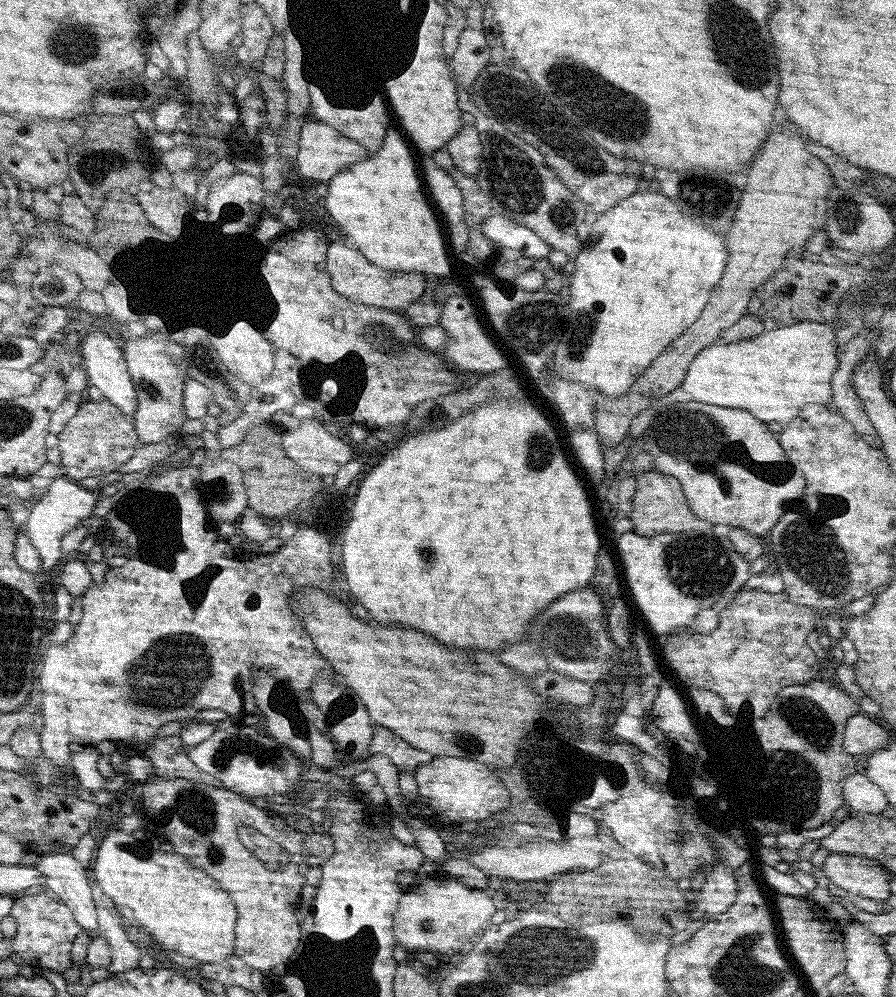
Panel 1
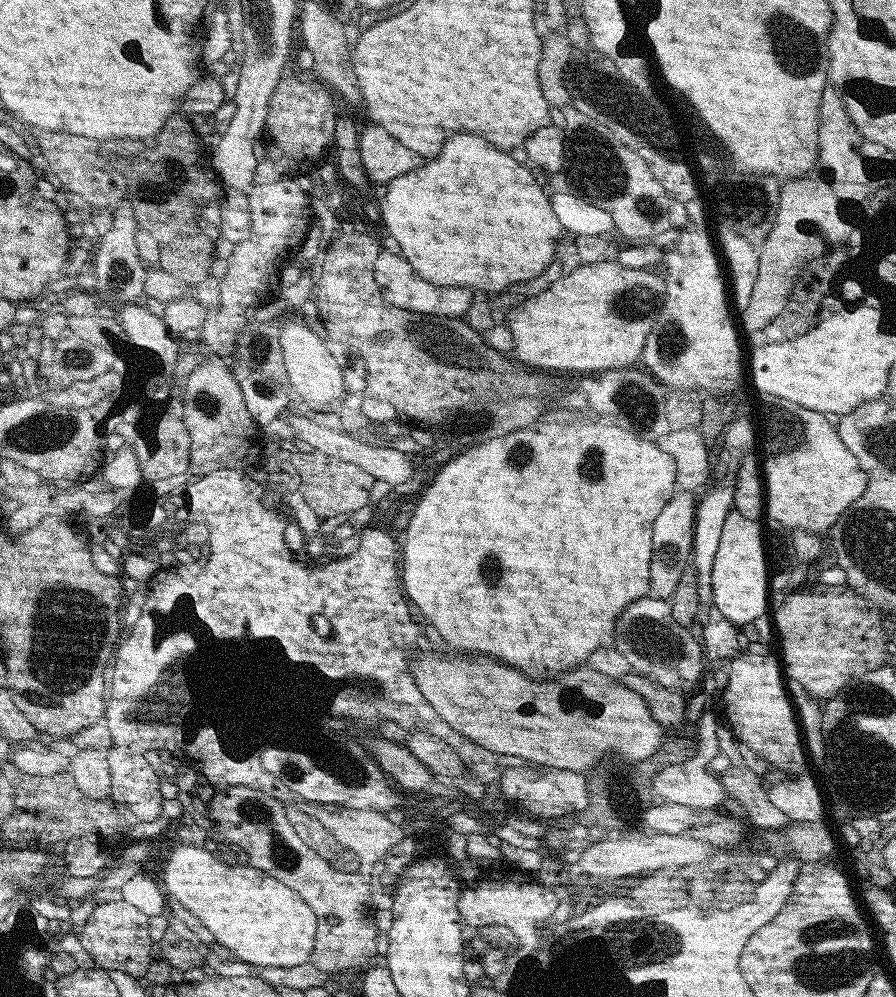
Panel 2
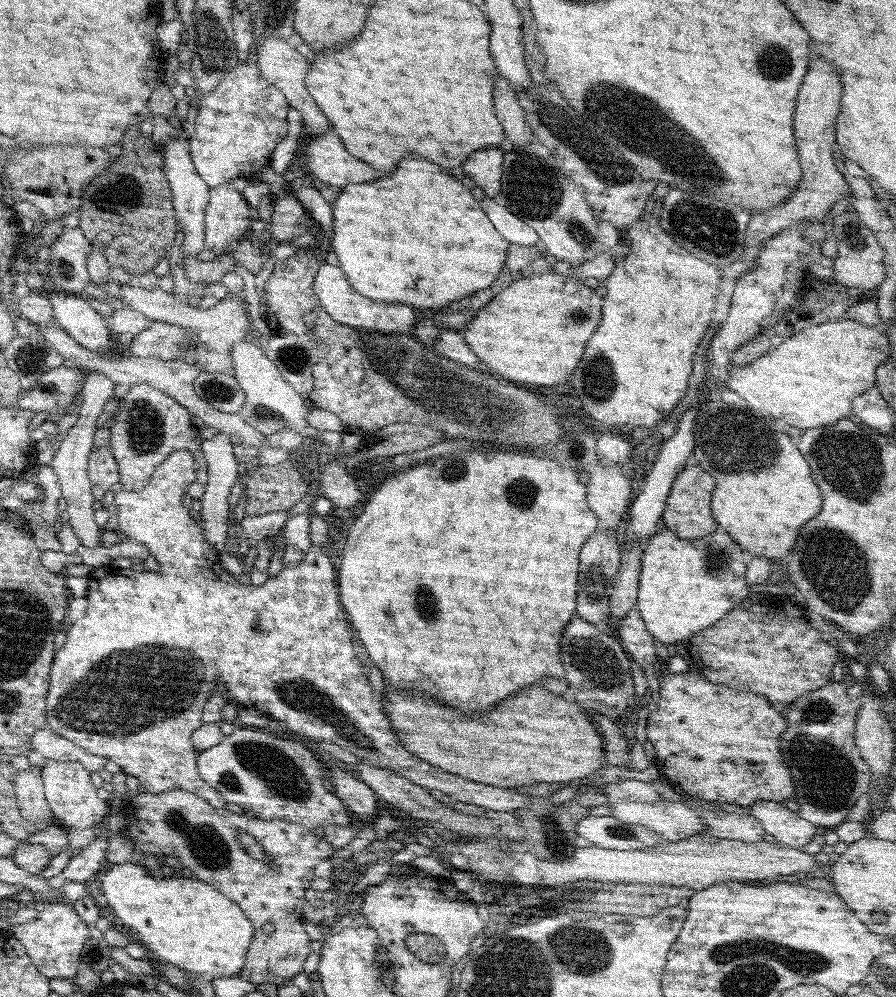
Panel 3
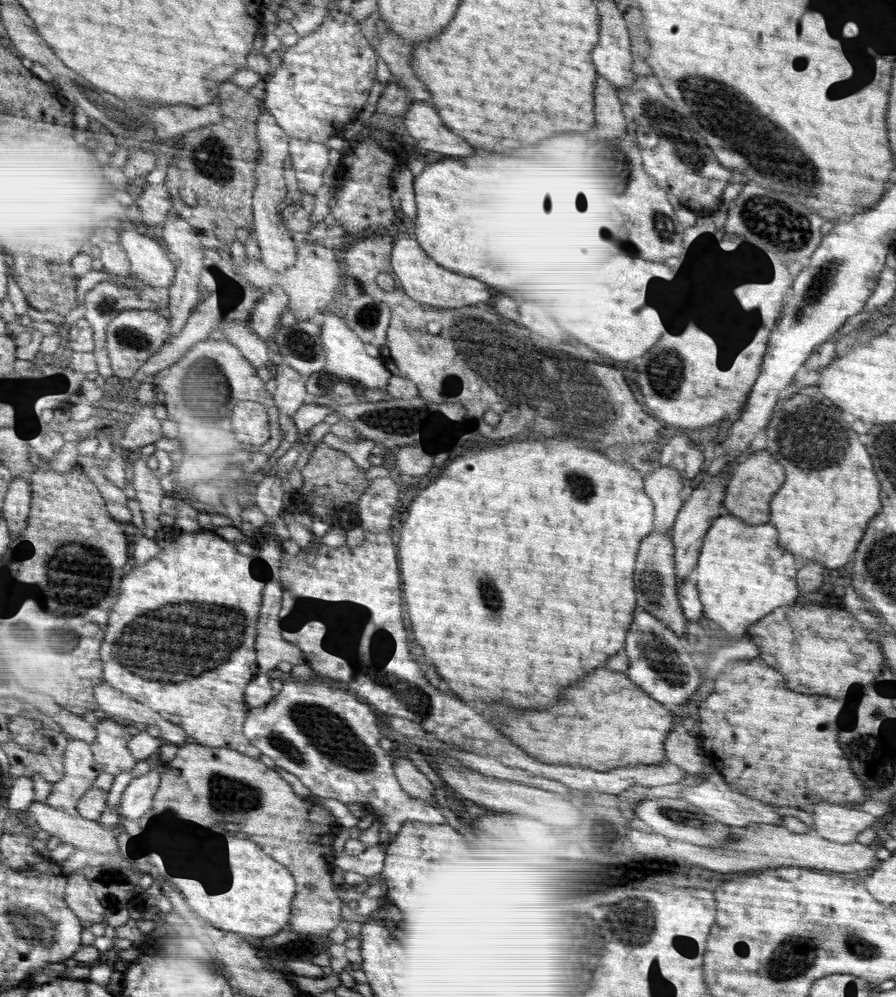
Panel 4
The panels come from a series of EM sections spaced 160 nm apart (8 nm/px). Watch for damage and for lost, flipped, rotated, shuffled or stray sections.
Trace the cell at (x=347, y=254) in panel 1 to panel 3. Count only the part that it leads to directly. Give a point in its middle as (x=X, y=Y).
(x=349, y=307)

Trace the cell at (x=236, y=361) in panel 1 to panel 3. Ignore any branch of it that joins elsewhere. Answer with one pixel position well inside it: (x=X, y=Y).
(x=271, y=405)

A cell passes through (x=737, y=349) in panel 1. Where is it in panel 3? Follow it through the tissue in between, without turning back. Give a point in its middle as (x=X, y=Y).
(x=811, y=382)

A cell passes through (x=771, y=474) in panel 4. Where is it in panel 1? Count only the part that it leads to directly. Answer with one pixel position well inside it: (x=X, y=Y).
(x=659, y=507)

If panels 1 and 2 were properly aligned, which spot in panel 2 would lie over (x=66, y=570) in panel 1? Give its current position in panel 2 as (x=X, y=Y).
(x=127, y=573)

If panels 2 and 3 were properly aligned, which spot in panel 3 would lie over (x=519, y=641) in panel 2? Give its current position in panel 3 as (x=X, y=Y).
(x=446, y=650)

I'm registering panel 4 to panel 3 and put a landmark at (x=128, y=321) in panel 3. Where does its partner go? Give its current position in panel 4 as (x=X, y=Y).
(x=200, y=271)

